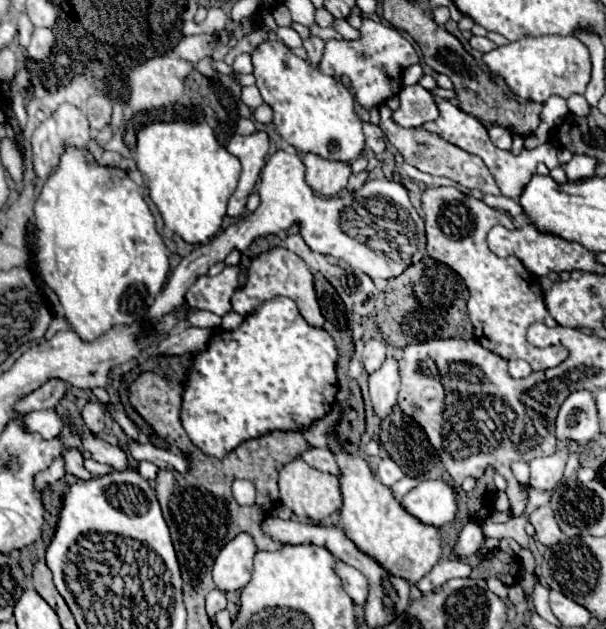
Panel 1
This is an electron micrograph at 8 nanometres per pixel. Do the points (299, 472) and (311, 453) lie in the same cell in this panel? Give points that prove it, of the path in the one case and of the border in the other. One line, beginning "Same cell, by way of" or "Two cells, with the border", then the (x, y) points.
Two cells, with the border (302, 457), (302, 460), (312, 468), (326, 474), (332, 474), (332, 476), (336, 476), (339, 479)

